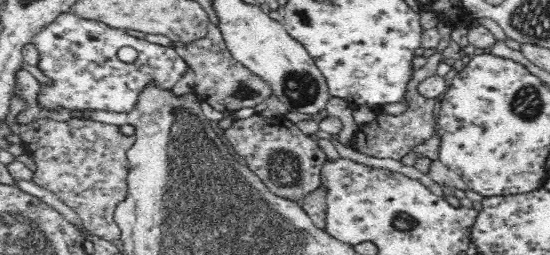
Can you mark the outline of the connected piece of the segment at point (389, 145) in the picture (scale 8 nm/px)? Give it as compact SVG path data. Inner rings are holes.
M437 53L427 58L427 63L421 69L413 71L411 81L407 85L405 97L402 99L402 101L406 101L409 104L409 107L403 111L403 114L379 115L375 117L375 120L359 127L352 139L352 148L355 151L371 155L371 157L379 157L379 159L391 157L391 159L401 161L402 157L405 157L407 153L411 153L413 147L421 145L421 143L425 143L427 139L433 137L436 133L434 128L436 125L435 111L433 111L435 100L419 98L416 88L427 77L437 75L437 68L441 61L443 61L443 53Z

